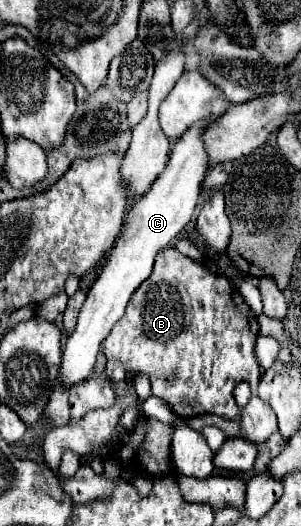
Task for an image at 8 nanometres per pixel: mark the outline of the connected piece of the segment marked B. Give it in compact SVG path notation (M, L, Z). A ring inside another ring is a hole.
M168 247L158 253L150 281L138 287L138 293L134 293L134 297L130 299L122 321L118 321L118 325L114 325L114 329L106 337L104 351L106 357L118 359L128 371L146 373L152 383L152 395L164 399L168 407L182 419L212 413L228 421L240 421L240 437L254 445L262 445L272 433L276 433L276 415L256 395L260 381L260 365L254 353L256 339L258 321L252 315L250 307L242 301L236 285L220 273L210 273L202 263L196 263L190 257L182 255L176 247ZM172 373L176 373L176 381L168 383L166 377ZM242 381L246 381L252 389L250 401L244 407L244 417L234 401L234 387Z

